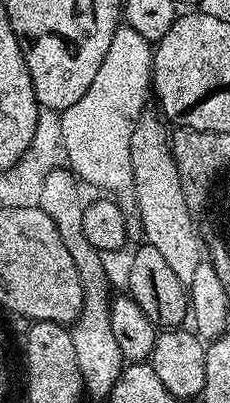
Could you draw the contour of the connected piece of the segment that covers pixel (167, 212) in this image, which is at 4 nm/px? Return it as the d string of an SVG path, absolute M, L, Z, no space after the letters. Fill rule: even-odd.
M145 110L136 117L130 134L130 166L132 183L130 192L136 195L136 212L140 215L143 239L154 250L159 250L162 259L174 270L178 282L187 286L198 271L206 249L198 231L194 212L188 208L182 194L178 166L172 153L172 137L167 123L155 111Z

